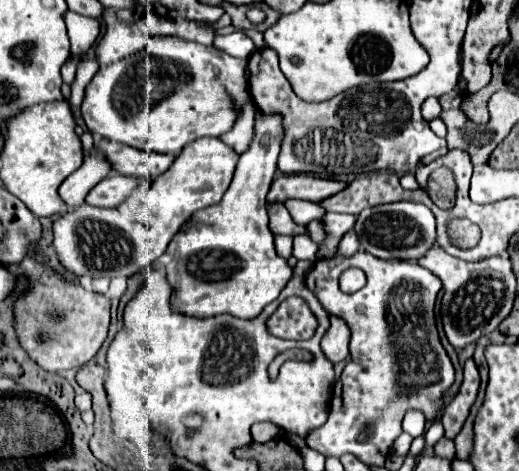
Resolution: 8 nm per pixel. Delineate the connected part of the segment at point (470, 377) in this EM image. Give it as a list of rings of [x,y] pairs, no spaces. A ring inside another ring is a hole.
[[[472,358],[466,360],[464,364],[464,380],[462,380],[462,386],[458,390],[458,394],[452,398],[452,402],[444,408],[442,412],[442,426],[444,426],[444,436],[448,438],[454,438],[466,416],[468,416],[468,410],[478,394],[478,386],[480,386],[480,376],[478,376],[478,368],[474,364]]]

